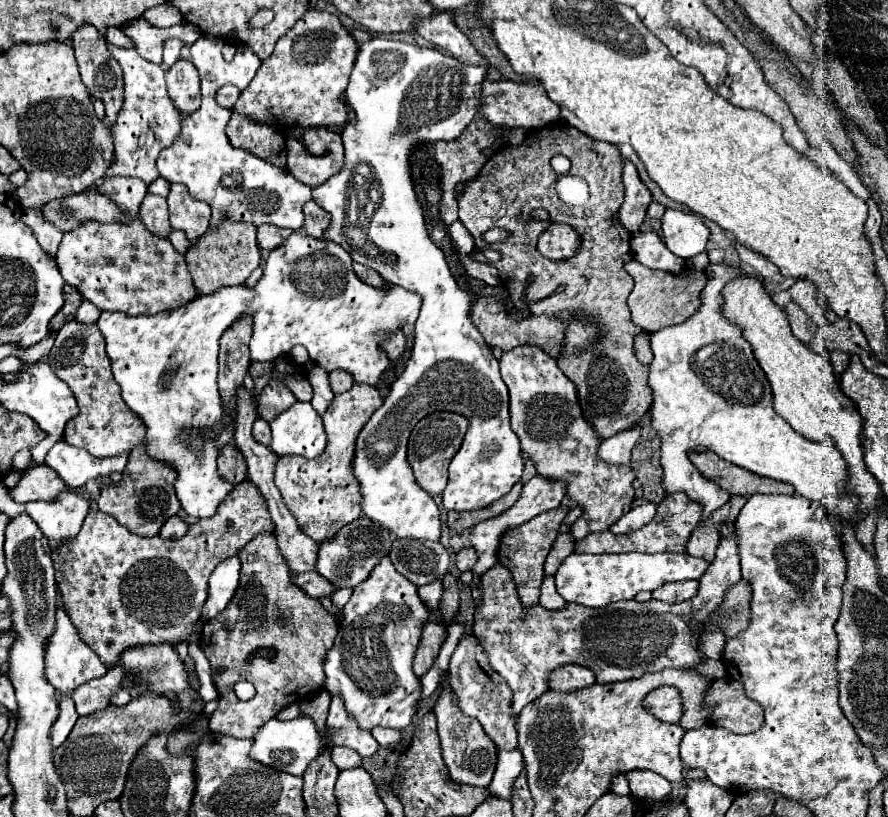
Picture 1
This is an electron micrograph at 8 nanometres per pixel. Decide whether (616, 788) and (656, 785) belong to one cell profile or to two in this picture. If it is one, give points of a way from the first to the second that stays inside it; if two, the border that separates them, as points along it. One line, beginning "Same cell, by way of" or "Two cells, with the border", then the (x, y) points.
Two cells, with the border (626, 773), (630, 784), (630, 795)

